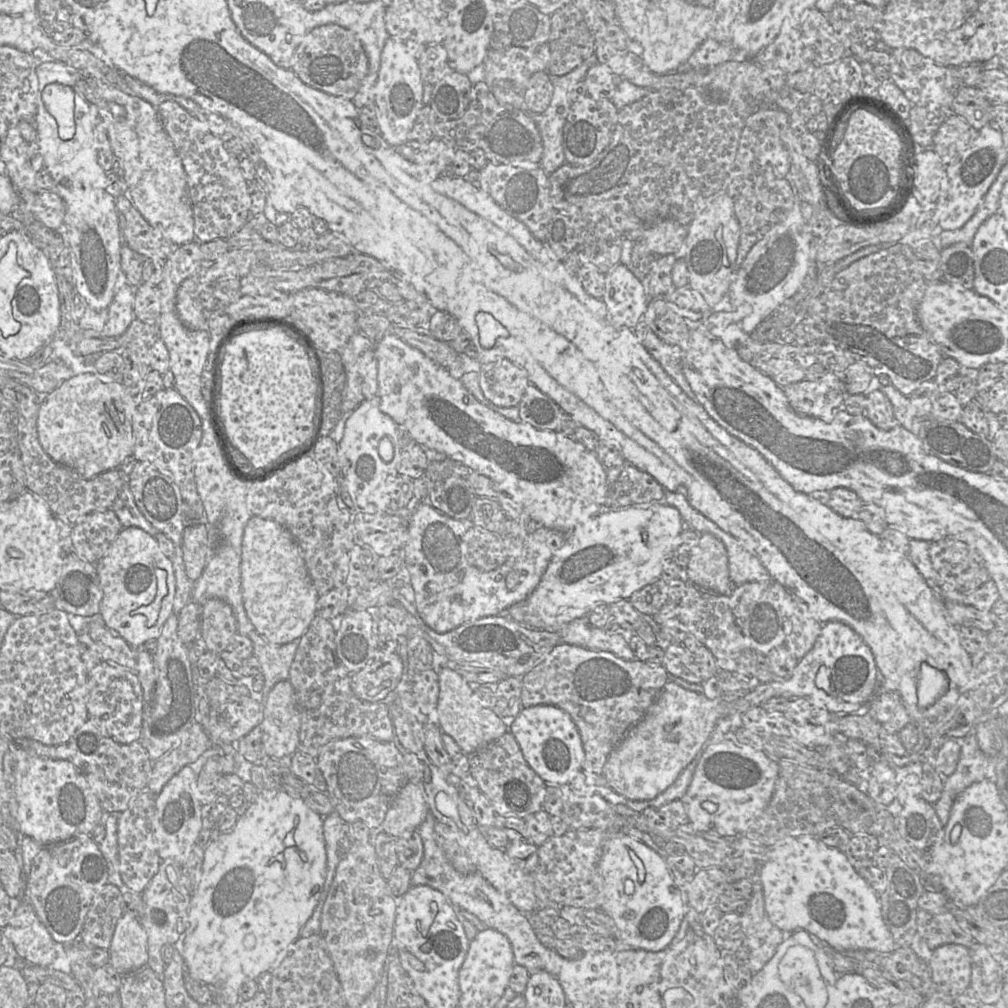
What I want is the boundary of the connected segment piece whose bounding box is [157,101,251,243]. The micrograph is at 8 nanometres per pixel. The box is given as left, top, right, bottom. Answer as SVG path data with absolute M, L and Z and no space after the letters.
M166 101L157 108L163 128L173 142L187 175L188 194L193 208L195 241L207 243L215 239L228 239L241 229L251 217L251 199L248 182L240 168L240 157L230 154L224 147L223 138L215 136L207 125L173 101Z

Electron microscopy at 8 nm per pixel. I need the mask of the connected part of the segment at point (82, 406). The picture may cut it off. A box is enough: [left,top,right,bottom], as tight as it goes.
[37,373,137,479]

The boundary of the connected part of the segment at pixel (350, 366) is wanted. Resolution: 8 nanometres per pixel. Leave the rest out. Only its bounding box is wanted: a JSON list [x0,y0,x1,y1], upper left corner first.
[341,332,378,417]

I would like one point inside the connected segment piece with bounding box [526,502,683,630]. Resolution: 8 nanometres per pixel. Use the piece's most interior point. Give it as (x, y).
(620, 550)

